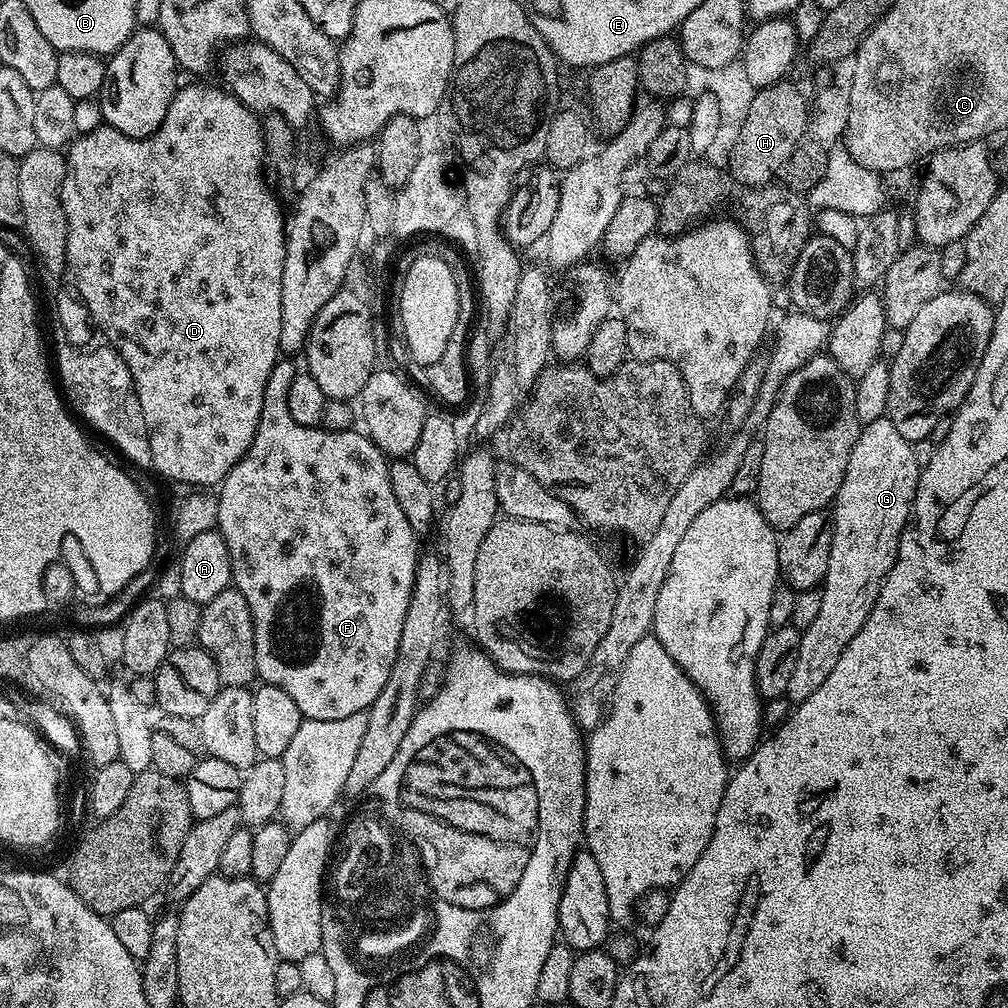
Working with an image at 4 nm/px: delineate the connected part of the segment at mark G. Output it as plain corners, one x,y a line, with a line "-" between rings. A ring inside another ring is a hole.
885,418
861,427
860,437
856,439
854,450
846,462
846,474
842,478
842,486
830,512
832,549
824,582
819,589
822,594
822,607
818,609
818,618
814,618
814,622
810,622
810,626
800,633
798,662
790,674
790,686
786,693
787,699
792,699
793,705
801,704
803,700
810,698
810,694
814,694
814,690
818,690
818,686
826,682
830,670
834,670
838,658
842,658
842,650
846,650
850,638
854,638
854,634
862,630
878,598
878,590
882,586
884,576
896,561
900,535
904,533
904,526
912,514
912,499
916,497
920,469
917,462
914,462
912,444
902,438
898,430
894,430
894,422

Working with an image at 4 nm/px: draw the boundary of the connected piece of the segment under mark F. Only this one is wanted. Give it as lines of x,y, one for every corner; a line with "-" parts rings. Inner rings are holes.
281,359
270,370
270,378
266,378
266,390
262,394
262,414
258,418
254,442
250,442
244,457
218,485
216,528
226,542
226,550
230,550
232,584
242,594
242,598
246,598
246,606
250,606
250,618
254,622
254,662
257,677
265,684
273,684
286,690
286,694
294,698
298,710
306,720
350,718
350,714
367,713
374,698
382,694
386,678
390,678
390,666
394,666
394,658
398,654
398,637
402,635
402,621
406,618
406,606
410,604
410,590
414,586
418,534
410,526
406,514
402,514
398,498
394,498
388,473
389,461
373,440
369,440
360,430
325,432
320,426
298,426
298,422
290,418
286,394
290,390
290,382
298,374
298,368
288,360
291,359

